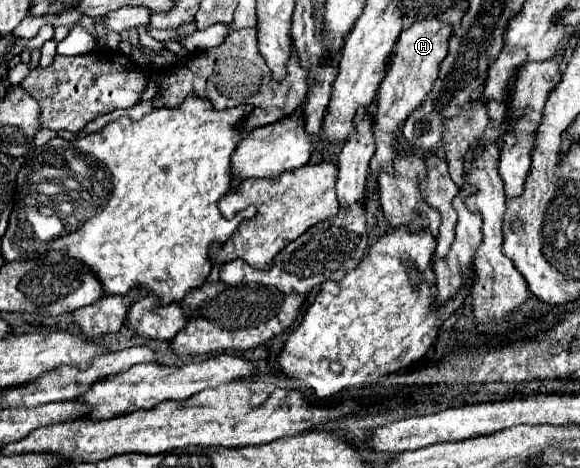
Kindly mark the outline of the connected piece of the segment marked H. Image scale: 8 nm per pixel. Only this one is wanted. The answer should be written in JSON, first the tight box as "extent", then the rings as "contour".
{"extent":[370,17,452,173],"contour":[[[424,17],[414,21],[408,29],[400,33],[400,39],[394,47],[390,69],[378,89],[378,105],[374,115],[374,139],[376,139],[376,155],[370,161],[370,169],[374,173],[378,171],[388,171],[394,173],[392,169],[392,159],[394,159],[394,147],[396,147],[396,131],[408,115],[418,109],[424,99],[428,97],[436,77],[438,77],[438,65],[448,53],[448,39],[452,35],[452,25],[446,21],[440,21],[438,17]]]}

